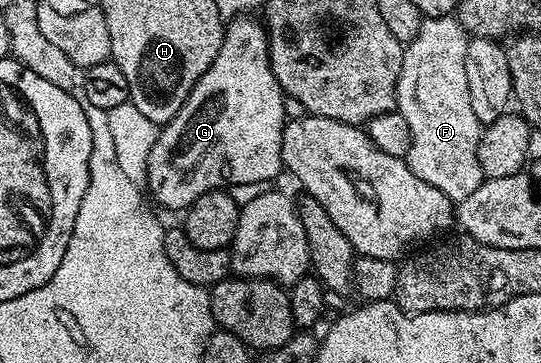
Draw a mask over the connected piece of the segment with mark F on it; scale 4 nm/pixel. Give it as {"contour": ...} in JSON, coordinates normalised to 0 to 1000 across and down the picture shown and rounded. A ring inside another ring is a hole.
{"contour":[[[847,47],[784,50],[778,88],[771,88],[762,116],[750,118],[741,209],[734,220],[730,256],[734,309],[749,320],[760,377],[749,444],[763,485],[778,485],[786,507],[815,518],[815,529],[823,529],[823,540],[830,540],[841,562],[860,551],[860,540],[874,540],[874,529],[882,529],[882,518],[896,496],[889,452],[882,441],[889,339],[874,311],[874,287],[867,278],[867,218],[860,209],[860,132],[865,113],[867,96]]]}

